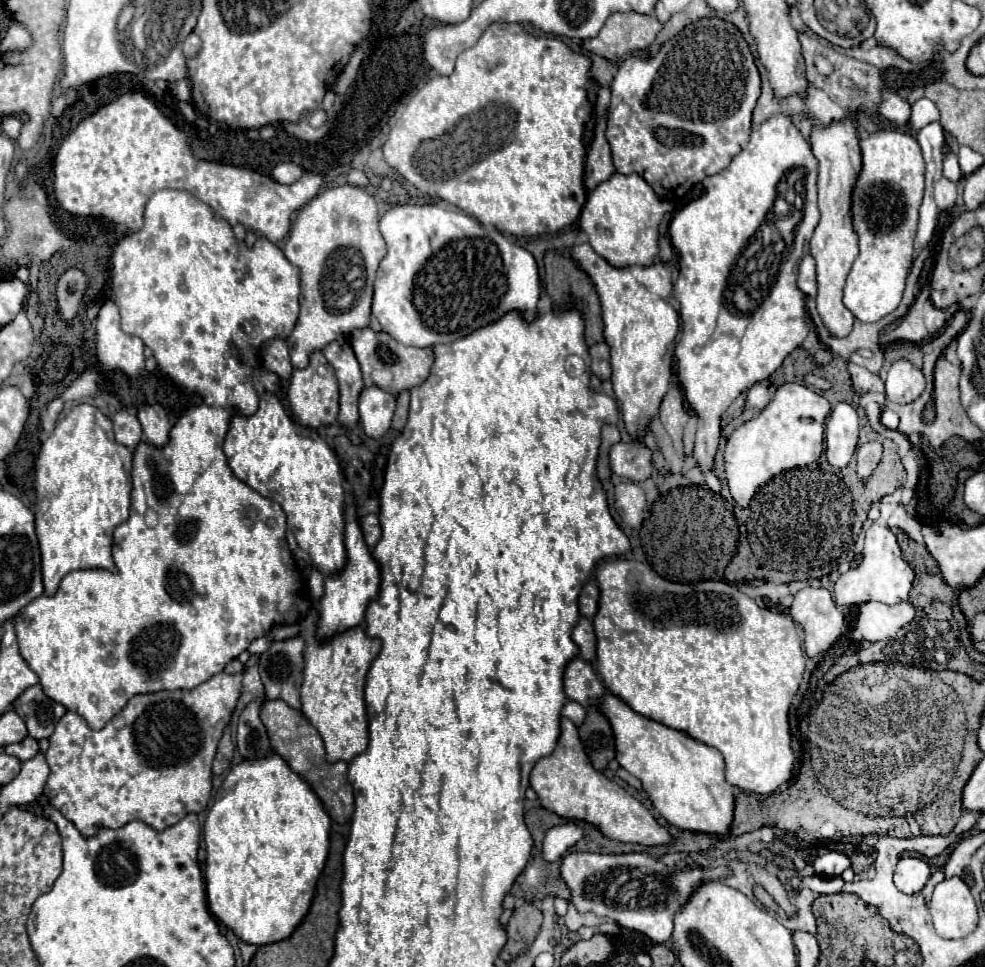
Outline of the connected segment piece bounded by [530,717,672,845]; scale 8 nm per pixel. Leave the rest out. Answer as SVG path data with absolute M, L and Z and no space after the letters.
M562 717L560 737L554 751L538 759L530 771L530 787L536 791L542 807L558 813L566 819L582 819L596 825L606 837L622 843L642 843L642 845L664 845L672 841L670 829L656 821L654 813L646 809L640 801L628 795L620 785L610 781L604 773L598 773L580 743L576 725Z

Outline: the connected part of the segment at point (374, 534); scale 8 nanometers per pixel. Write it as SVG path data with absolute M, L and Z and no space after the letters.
M366 515L366 517L362 517L362 525L360 525L360 527L362 527L362 533L364 533L366 545L372 549L372 547L378 543L380 535L382 535L378 515Z

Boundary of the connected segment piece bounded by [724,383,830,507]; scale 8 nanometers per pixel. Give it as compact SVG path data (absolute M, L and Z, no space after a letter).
M786 383L786 385L778 387L774 399L764 407L764 411L758 417L740 425L728 437L728 443L724 449L724 461L726 461L728 489L734 497L734 501L740 507L748 507L748 501L754 497L756 489L760 485L764 485L768 479L772 479L774 475L794 469L794 467L806 467L806 465L818 461L818 457L824 451L824 425L826 425L828 415L830 415L830 403L822 395L810 391L808 387L798 385L798 383Z

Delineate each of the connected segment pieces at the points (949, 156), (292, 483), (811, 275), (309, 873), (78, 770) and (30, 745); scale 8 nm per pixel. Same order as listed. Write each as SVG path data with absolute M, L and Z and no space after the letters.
M946 153L944 157L944 177L958 183L958 179L962 177L962 171L960 171L960 163L958 163L958 155L956 153Z
M264 391L254 415L234 411L224 439L224 455L240 481L282 505L288 517L286 539L294 559L304 559L322 575L332 575L346 563L342 459L314 429L310 433L302 429L288 417L276 393Z
M806 255L800 263L800 273L798 273L798 287L808 295L816 297L818 291L818 281L816 281L816 261L812 255Z
M276 751L268 757L244 759L240 765L234 765L224 777L204 823L204 843L208 853L204 879L210 911L226 927L234 929L240 939L252 945L268 945L290 937L306 915L316 881L324 869L330 849L330 823L324 805L320 805L320 799L312 793L308 781L298 773L292 773L288 761Z
M222 671L190 691L156 691L136 695L100 731L90 729L78 713L66 711L52 733L50 749L46 751L50 777L44 787L44 795L86 837L94 835L98 825L118 829L134 819L162 831L190 813L200 813L206 809L212 791L212 761L216 747L222 739L224 727L232 721L232 711L240 697L242 677Z
M24 737L22 741L12 743L12 745L6 747L6 753L18 757L20 761L28 761L28 759L32 759L38 751L40 751L40 747L38 747L38 741L36 741L34 737Z

